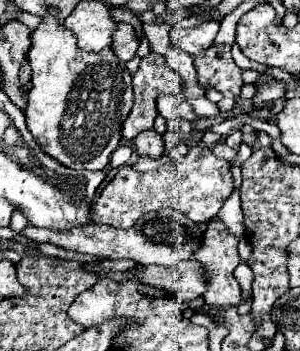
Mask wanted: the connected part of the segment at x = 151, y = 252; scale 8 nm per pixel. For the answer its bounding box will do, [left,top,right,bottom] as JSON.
[21,209,205,267]

